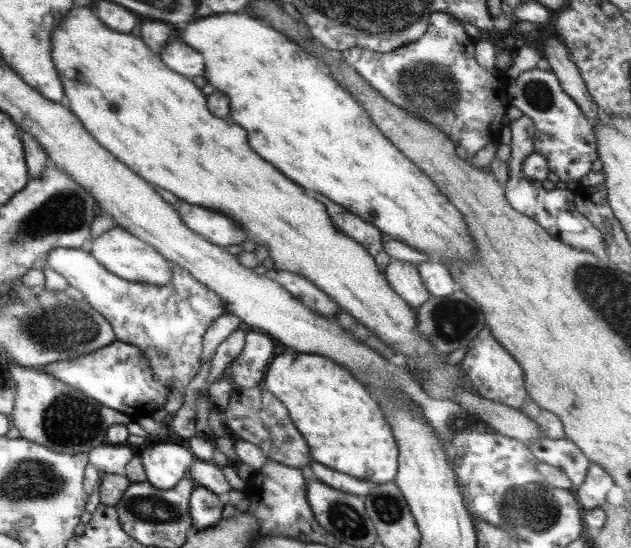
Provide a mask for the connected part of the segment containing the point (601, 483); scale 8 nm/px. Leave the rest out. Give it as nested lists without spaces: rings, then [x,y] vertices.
[[[590,463],[585,479],[576,491],[576,500],[585,510],[599,508],[605,503],[605,493],[614,485],[612,477],[599,465]]]

